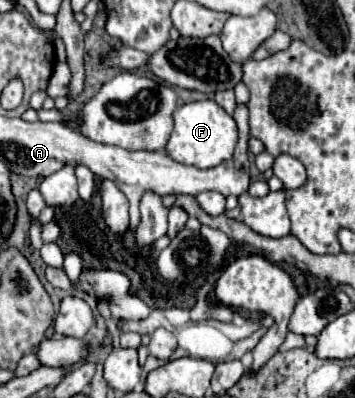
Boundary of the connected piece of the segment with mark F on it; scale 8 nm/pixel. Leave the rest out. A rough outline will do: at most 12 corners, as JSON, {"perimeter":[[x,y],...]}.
{"perimeter":[[214,100],[176,108],[166,150],[212,168],[232,158],[234,118]]}

